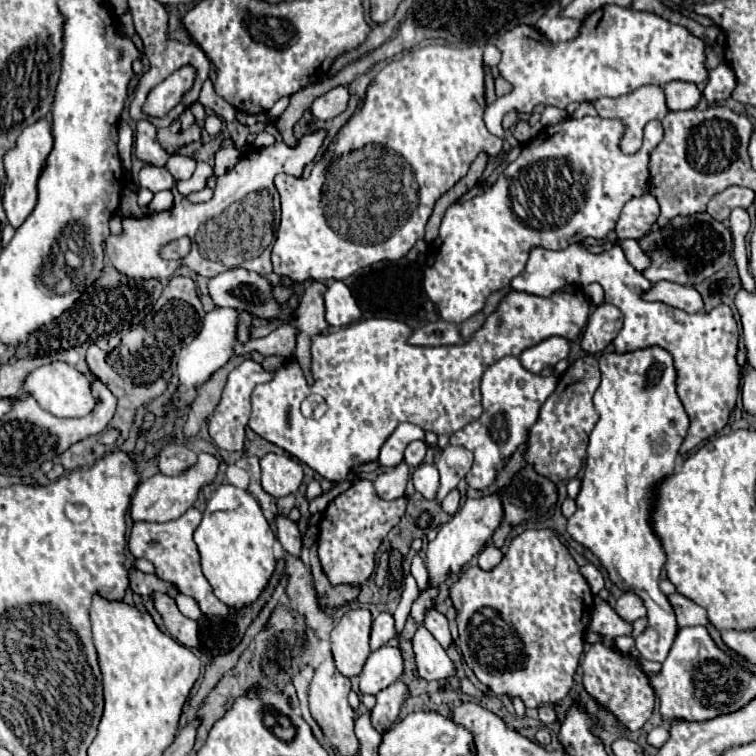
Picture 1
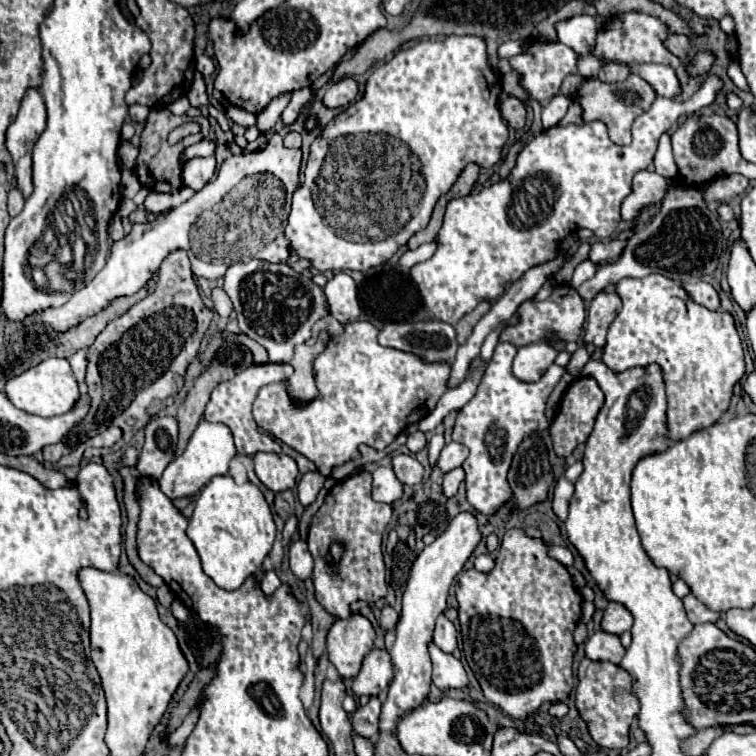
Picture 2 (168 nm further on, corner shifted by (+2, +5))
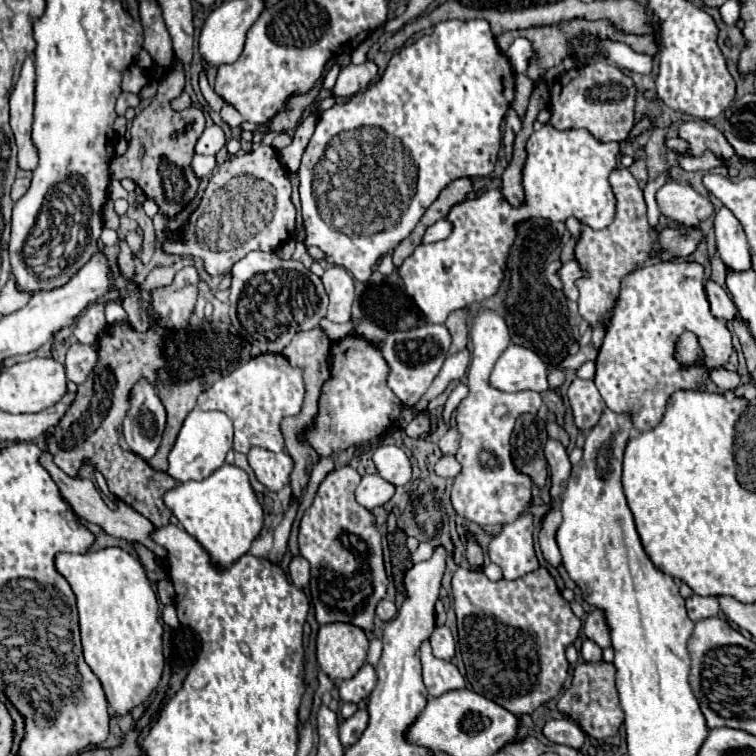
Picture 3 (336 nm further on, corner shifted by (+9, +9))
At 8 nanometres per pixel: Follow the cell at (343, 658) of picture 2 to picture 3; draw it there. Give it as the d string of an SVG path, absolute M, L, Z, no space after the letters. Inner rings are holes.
M324 624L318 632L318 666L330 680L352 678L366 662L368 638L350 624Z

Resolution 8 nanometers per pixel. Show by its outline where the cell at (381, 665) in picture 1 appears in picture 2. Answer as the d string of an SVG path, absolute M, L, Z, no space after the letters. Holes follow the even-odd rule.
M373 648L361 666L361 672L353 678L353 694L359 698L363 694L367 696L377 696L381 694L387 684L395 676L395 666L391 662L391 656L387 650Z

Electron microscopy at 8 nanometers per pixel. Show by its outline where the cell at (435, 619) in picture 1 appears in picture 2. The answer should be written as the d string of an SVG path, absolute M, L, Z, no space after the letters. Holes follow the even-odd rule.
M441 614L437 618L435 630L433 630L433 642L443 650L443 652L453 652L457 648L457 630L455 626Z

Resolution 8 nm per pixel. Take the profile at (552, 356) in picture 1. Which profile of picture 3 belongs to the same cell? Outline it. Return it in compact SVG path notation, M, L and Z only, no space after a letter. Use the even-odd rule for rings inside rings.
M510 344L498 358L492 374L490 374L490 386L502 392L546 392L548 376L546 366L542 360L522 346Z

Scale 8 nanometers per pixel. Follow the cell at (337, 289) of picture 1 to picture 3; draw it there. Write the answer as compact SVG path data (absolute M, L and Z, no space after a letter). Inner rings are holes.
M328 266L322 276L326 294L330 296L328 306L328 320L344 324L350 320L350 308L356 298L354 294L354 280L342 266Z

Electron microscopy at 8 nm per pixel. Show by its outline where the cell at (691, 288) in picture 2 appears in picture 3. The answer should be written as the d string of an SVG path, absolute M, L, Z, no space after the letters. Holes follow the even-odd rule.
M706 280L706 292L708 292L708 298L710 298L710 308L712 308L712 314L722 320L722 322L732 322L736 316L738 316L738 308L734 306L732 298L728 296L728 292L718 286L716 282L712 280Z

